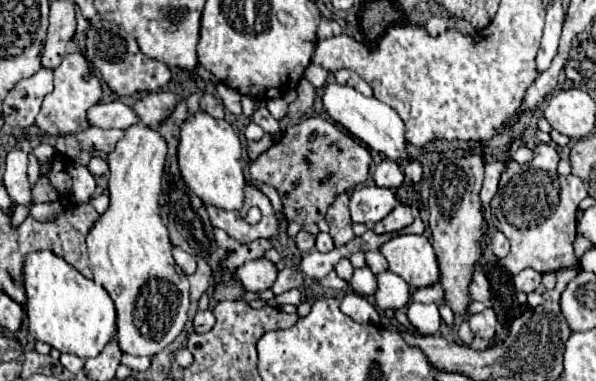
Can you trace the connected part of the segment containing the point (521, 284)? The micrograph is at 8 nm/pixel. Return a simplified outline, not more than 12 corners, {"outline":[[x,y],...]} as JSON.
{"outline":[[531,268],[513,276],[519,292],[529,294],[541,284],[541,274]]}

